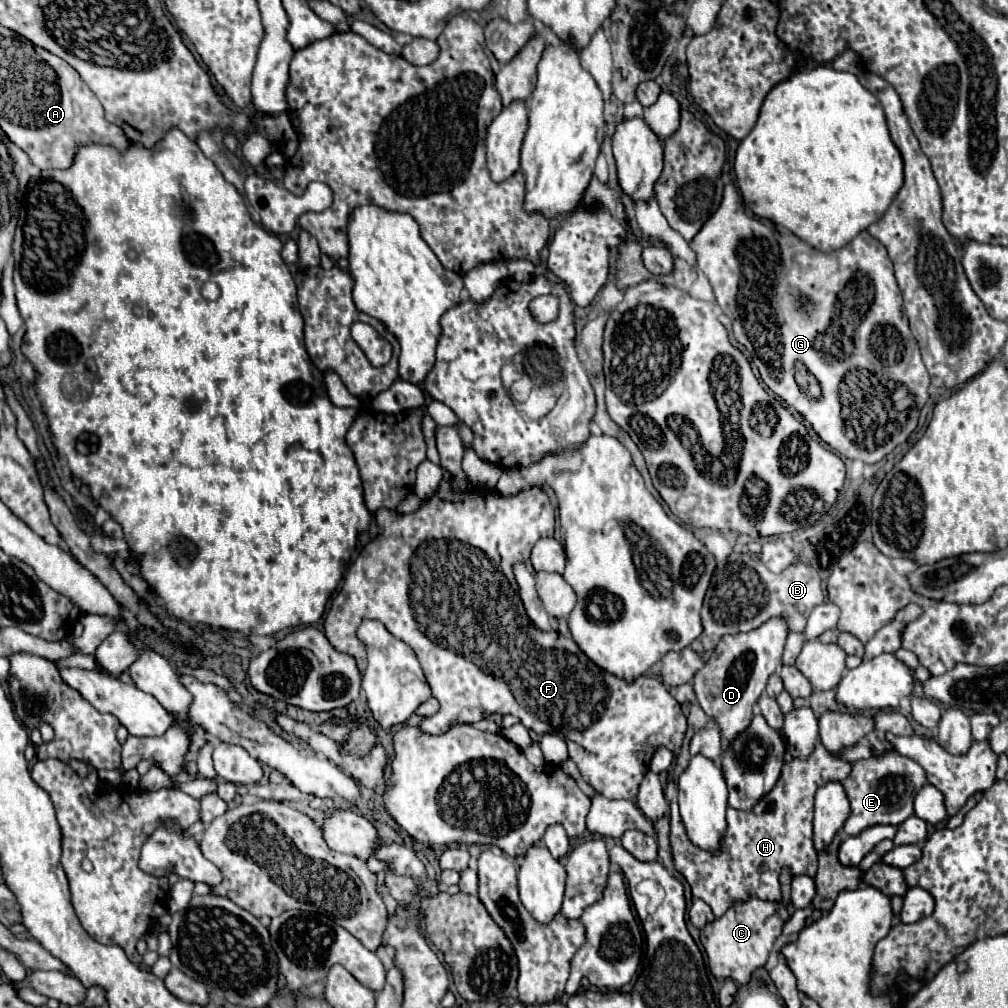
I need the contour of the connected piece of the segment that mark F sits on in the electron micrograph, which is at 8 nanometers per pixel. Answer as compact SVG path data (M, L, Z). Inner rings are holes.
M445 473L445 477L439 483L439 489L435 491L435 495L425 499L415 513L397 515L395 511L379 509L375 519L377 519L377 527L381 529L381 533L371 543L367 543L363 547L363 551L359 553L353 565L349 567L349 571L345 573L343 587L337 593L337 597L333 599L329 613L325 615L324 633L327 635L327 639L333 643L333 647L337 647L339 651L345 651L345 653L349 653L349 655L353 655L357 659L357 665L359 665L361 674L367 667L367 652L365 645L357 639L355 631L357 631L357 627L359 627L363 617L381 621L397 639L403 639L409 647L413 647L413 651L419 655L419 663L423 667L427 683L431 685L433 697L437 697L439 703L441 703L439 713L435 713L431 717L425 717L419 723L421 731L431 733L431 735L441 735L441 733L449 731L453 725L457 725L457 723L475 723L475 721L479 721L479 719L483 719L483 717L487 717L491 713L499 713L499 715L511 713L511 715L519 717L521 723L527 729L531 729L531 731L535 731L539 735L553 733L553 735L559 735L559 737L567 739L569 759L573 759L575 765L581 769L583 781L593 785L595 791L599 791L607 799L633 799L639 793L641 779L649 771L649 761L651 761L653 753L659 747L667 747L669 751L675 751L675 755L679 755L681 743L683 743L683 737L685 737L685 731L687 731L687 717L683 715L679 703L671 697L669 689L659 679L641 675L641 677L637 677L633 681L625 681L621 677L615 677L615 675L603 671L601 667L597 667L591 659L587 659L585 653L577 647L577 643L571 637L563 637L557 631L541 633L529 621L529 617L527 617L527 613L523 609L521 597L519 597L519 585L515 581L513 567L515 567L515 563L523 563L523 561L529 559L529 553L531 553L531 547L533 547L535 541L539 541L543 537L553 537L553 533L555 533L555 509L553 509L553 505L549 501L547 493L539 485L529 487L525 491L519 491L515 495L501 495L497 489L487 489L487 487L469 487L465 491L455 491L453 485L451 485L451 477Z

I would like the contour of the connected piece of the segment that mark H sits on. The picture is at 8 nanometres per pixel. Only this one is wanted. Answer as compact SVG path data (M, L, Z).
M817 743L813 755L807 761L793 759L783 765L777 785L751 809L737 811L727 809L727 833L723 839L721 855L711 855L695 847L681 823L679 805L677 805L677 783L669 781L665 797L671 807L671 851L675 869L685 875L691 885L693 897L703 899L715 913L721 917L733 903L747 901L751 897L781 901L781 883L779 873L783 867L789 867L791 877L807 875L815 877L817 873L817 853L813 847L813 803L819 785L831 781L845 781L851 773L851 763L841 759L837 753L829 753L821 743Z

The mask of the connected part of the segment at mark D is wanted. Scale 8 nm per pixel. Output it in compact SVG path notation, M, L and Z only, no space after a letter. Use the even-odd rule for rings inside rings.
M769 619L749 633L725 635L705 667L695 673L693 691L699 699L701 709L719 725L725 743L731 743L749 727L753 719L753 705L765 691L769 677L781 665L781 651L787 633L789 631L785 619Z

